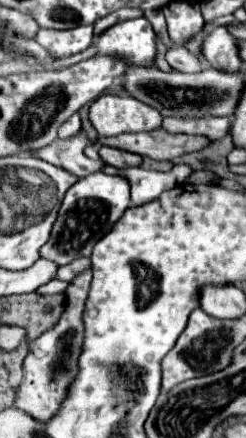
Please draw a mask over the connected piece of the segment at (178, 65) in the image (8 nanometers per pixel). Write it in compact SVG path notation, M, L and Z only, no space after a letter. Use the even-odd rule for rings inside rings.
M184 47L170 49L166 53L166 61L170 63L172 69L176 69L180 73L198 73L198 71L202 71L200 61L194 55L190 55L190 51L186 51Z

